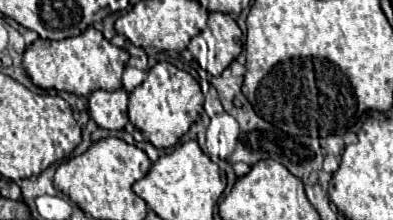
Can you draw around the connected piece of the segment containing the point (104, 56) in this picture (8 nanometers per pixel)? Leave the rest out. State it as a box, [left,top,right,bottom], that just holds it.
[23,28,129,96]

